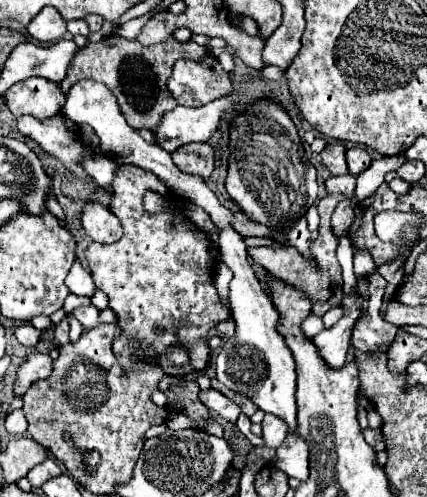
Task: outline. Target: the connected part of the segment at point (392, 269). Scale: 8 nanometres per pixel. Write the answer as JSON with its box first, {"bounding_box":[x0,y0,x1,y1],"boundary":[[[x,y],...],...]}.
{"bounding_box":[376,258,406,302],"boundary":[[[400,258],[400,262],[388,262],[388,266],[378,266],[378,268],[376,268],[376,272],[382,274],[382,276],[388,280],[386,294],[384,294],[384,300],[386,300],[386,302],[392,300],[394,290],[396,290],[398,284],[402,282],[402,276],[404,276],[404,260],[406,260],[406,258]]]}

